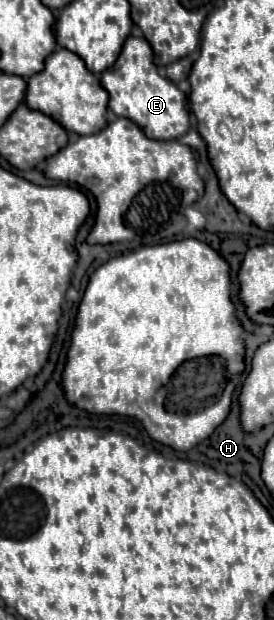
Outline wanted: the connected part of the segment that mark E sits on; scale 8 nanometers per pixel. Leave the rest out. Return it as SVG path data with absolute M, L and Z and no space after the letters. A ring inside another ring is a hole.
M128 37L116 63L100 75L102 87L108 91L108 107L144 129L150 139L178 139L190 127L190 115L186 109L186 95L166 77L158 73L152 61L152 49L144 37Z

